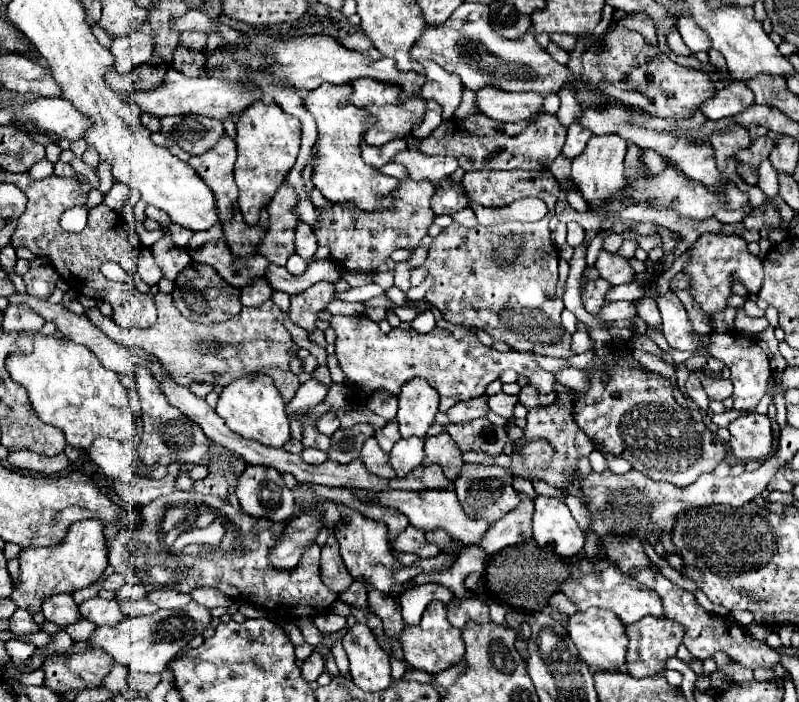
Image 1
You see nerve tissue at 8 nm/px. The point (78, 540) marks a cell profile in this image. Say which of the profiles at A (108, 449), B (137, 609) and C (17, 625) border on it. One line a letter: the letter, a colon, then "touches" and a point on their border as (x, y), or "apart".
A: apart
B: apart
C: touches (25, 609)

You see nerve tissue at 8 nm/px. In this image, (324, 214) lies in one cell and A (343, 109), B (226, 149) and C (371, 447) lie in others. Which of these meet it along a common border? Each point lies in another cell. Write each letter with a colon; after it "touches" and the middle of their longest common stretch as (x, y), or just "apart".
A: touches (373, 210)
B: apart
C: apart

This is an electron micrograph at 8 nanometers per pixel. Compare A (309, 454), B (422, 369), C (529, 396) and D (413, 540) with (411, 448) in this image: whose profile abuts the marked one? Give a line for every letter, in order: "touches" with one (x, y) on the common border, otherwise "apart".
A: apart
B: apart
C: apart
D: apart

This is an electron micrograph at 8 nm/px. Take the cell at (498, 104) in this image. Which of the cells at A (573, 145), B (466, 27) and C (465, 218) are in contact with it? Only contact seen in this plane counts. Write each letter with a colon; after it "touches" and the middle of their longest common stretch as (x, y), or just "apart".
A: apart
B: touches (510, 91)
C: apart

